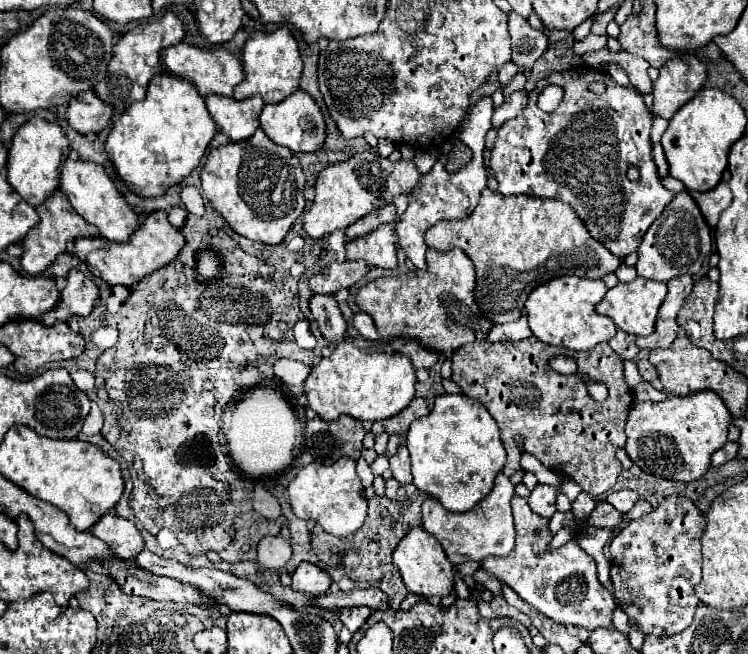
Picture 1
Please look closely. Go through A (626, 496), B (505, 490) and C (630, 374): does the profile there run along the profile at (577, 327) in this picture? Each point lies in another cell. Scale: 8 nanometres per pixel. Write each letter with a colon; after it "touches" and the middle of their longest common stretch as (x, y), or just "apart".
A: apart
B: apart
C: apart

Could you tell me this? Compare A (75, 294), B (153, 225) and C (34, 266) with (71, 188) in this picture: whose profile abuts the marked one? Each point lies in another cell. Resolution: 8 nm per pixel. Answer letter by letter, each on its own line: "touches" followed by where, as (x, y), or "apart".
A: apart
B: touches (119, 242)
C: touches (78, 213)

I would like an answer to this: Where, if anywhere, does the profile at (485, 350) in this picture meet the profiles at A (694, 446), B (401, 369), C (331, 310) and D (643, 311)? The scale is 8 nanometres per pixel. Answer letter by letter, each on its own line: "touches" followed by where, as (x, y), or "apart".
A: touches (625, 424)
B: apart
C: apart
D: apart

